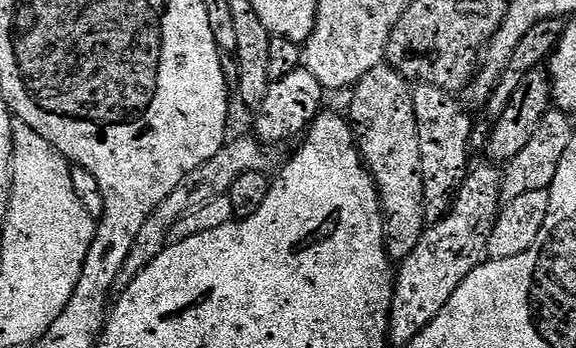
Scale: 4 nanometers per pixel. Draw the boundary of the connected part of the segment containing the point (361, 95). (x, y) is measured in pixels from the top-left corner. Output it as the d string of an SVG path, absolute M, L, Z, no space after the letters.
M391 65L371 69L352 88L353 104L349 107L347 119L354 128L357 149L372 175L377 191L381 195L381 209L385 217L385 248L389 250L390 260L400 261L412 253L419 245L421 234L427 226L425 222L425 194L421 176L421 154L419 153L419 129L415 121L415 105L410 80L404 79Z

